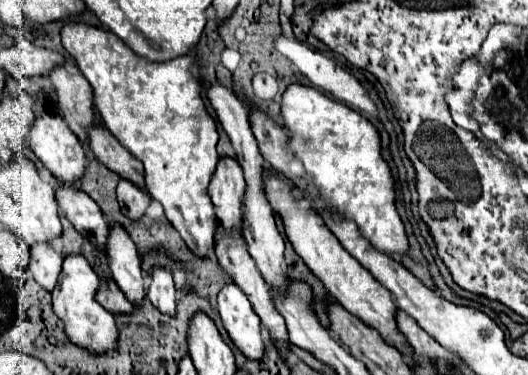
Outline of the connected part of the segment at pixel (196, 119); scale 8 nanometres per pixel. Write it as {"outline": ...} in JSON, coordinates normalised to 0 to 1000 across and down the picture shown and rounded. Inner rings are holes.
{"outline":[[[127,59],[116,85],[116,107],[119,107],[123,133],[142,155],[150,187],[157,192],[157,203],[169,213],[172,235],[180,240],[180,283],[191,299],[199,336],[259,427],[267,427],[275,448],[278,512],[297,539],[305,539],[305,549],[313,555],[316,587],[343,624],[354,661],[377,688],[396,688],[396,672],[407,656],[411,581],[392,517],[392,496],[415,432],[415,416],[407,400],[415,363],[411,363],[403,315],[388,293],[388,277],[381,261],[384,235],[377,213],[358,192],[362,176],[373,171],[369,149],[358,144],[358,149],[320,160],[320,165],[282,165],[259,149],[248,128],[241,128],[241,117],[218,91],[180,75],[180,69],[153,64],[153,59]]]}

